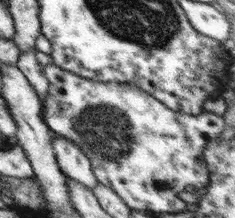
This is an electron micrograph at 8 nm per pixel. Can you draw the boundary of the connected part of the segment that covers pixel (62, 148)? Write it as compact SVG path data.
M58 135L53 139L53 150L60 171L66 178L70 178L90 190L98 184L94 172L92 172L91 161L78 145Z

